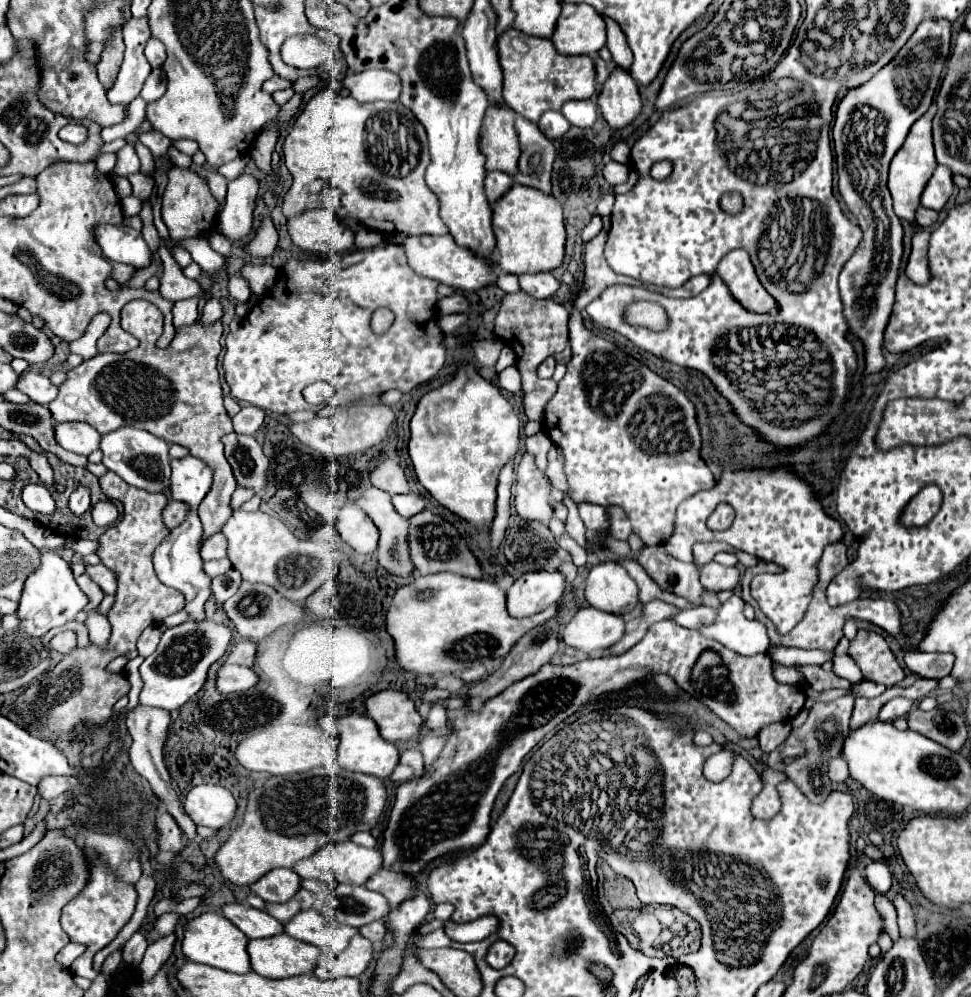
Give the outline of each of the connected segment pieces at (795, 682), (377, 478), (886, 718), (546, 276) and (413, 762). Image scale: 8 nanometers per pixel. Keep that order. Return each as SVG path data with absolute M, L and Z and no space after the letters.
M773 660L773 676L781 684L791 684L791 686L803 686L805 676L797 668L785 668L783 664Z
M385 460L381 462L371 474L369 474L369 482L375 488L381 488L389 494L407 494L409 492L409 484L405 478L403 468L393 462L393 460Z
M895 698L891 700L889 704L885 704L879 712L879 720L883 722L893 722L895 718L901 718L901 716L907 716L909 710L911 710L913 702L907 700L907 698Z
M537 272L537 274L521 274L519 286L533 298L551 298L559 288L559 280L551 272Z
M403 752L401 758L399 758L399 764L411 766L415 770L415 776L423 774L423 756L421 756L421 752Z

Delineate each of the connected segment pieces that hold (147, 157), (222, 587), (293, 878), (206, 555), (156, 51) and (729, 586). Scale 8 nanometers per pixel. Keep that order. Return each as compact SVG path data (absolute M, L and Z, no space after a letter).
M139 140L133 144L137 150L137 156L139 156L139 160L141 160L141 168L143 168L143 174L151 174L153 172L153 154L151 154L151 150L147 148L147 146L143 146Z
M231 568L225 576L217 576L211 582L211 592L223 604L227 598L231 598L237 592L239 584L241 584L241 576L239 576L239 572L235 568Z
M275 868L251 884L251 892L265 902L285 902L299 890L299 876L289 868Z
M221 534L211 536L211 540L207 540L207 544L203 544L201 548L201 558L203 560L227 558L227 538L223 538Z
M149 38L147 46L145 46L145 58L149 60L151 68L161 68L163 66L163 60L165 60L163 42L161 40L155 40L155 38Z
M709 562L701 568L701 584L705 590L735 590L739 582L739 570L727 568L717 562Z

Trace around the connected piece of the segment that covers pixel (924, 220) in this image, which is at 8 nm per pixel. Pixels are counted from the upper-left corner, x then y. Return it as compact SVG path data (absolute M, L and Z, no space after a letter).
M919 206L919 208L917 208L917 212L915 212L915 218L917 218L917 224L925 228L925 226L935 224L935 222L937 222L937 218L939 218L939 214L937 214L935 210L929 210L929 208Z

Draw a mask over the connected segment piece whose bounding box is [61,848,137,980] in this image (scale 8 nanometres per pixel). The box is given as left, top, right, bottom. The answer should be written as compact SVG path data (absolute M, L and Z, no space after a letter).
M83 848L83 854L89 860L89 880L87 880L85 888L79 892L79 896L75 900L69 900L63 906L61 926L69 934L71 942L77 942L77 944L85 946L85 952L71 964L71 972L75 976L95 980L97 972L91 966L93 956L101 948L105 948L109 942L113 942L115 936L119 934L119 930L131 920L131 916L135 912L135 904L137 904L137 890L135 890L133 884L127 884L127 882L119 880L115 876L115 872L111 868L107 868L107 864L99 858L99 854L95 850Z

